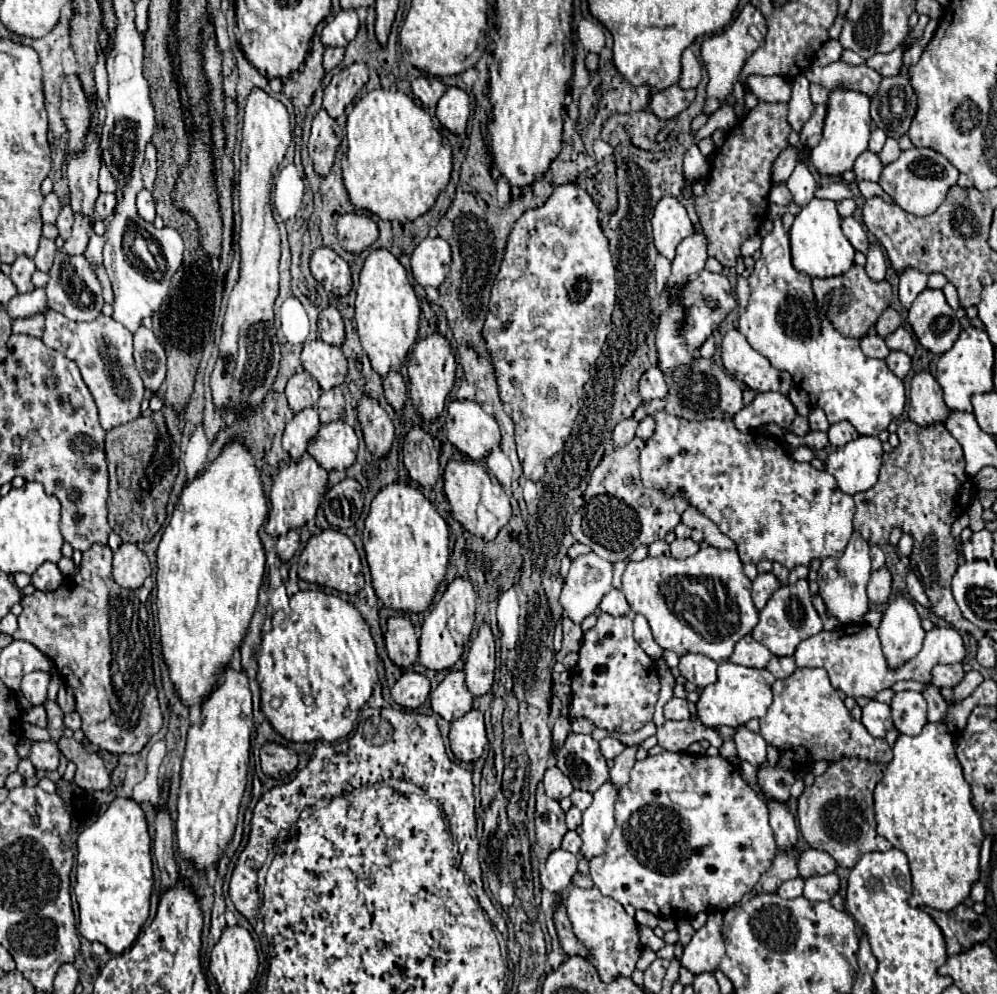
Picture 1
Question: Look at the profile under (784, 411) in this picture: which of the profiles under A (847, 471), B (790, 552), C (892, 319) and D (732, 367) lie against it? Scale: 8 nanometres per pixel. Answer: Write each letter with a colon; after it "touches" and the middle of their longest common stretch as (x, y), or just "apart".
A: apart
B: touches (742, 431)
C: apart
D: touches (773, 391)

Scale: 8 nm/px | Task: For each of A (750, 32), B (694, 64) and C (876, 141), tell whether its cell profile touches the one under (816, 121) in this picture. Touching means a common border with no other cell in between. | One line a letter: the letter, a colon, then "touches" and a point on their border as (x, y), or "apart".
A: apart
B: apart
C: apart

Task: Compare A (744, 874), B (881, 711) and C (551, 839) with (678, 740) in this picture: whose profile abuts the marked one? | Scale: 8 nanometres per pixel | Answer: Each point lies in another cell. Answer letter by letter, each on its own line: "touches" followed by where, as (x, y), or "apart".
A: touches (674, 751)
B: apart
C: apart

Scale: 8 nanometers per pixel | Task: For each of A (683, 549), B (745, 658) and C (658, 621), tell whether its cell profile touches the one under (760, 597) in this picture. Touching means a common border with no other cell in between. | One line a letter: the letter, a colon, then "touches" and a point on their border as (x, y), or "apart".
A: apart
B: apart
C: touches (752, 597)

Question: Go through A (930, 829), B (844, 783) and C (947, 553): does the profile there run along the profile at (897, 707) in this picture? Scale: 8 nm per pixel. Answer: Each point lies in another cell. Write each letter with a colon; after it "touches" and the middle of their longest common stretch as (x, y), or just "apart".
A: touches (913, 735)
B: apart
C: apart

